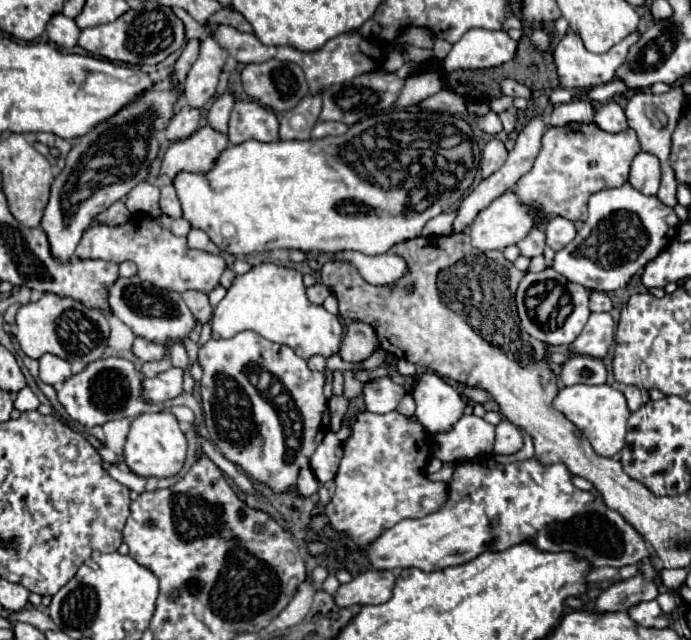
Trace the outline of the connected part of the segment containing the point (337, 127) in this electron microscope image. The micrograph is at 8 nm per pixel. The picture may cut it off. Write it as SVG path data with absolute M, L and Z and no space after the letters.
M315 123L313 131L311 131L311 137L313 139L323 139L323 137L329 137L329 135L343 135L347 131L347 125L343 123Z

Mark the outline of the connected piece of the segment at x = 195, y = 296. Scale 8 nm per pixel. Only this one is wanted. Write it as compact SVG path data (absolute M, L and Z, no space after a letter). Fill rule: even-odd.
M185 291L185 293L183 293L183 301L185 301L187 307L191 309L191 313L193 313L193 317L195 317L197 323L205 325L205 323L211 321L213 307L211 307L207 295L203 295L203 293L199 293L199 291Z

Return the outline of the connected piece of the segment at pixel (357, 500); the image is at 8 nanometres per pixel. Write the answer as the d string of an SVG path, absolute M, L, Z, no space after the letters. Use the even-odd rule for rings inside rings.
M361 411L355 417L355 423L351 423L351 437L343 447L343 459L335 475L335 495L325 507L331 529L351 537L351 541L365 555L365 549L375 543L383 531L391 529L399 521L407 517L425 517L433 511L439 511L447 503L447 483L431 481L427 477L427 459L431 459L431 437L417 419L409 419L397 411L385 415Z

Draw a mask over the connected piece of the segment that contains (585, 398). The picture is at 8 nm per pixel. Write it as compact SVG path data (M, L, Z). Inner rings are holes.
M571 385L563 387L559 395L555 397L555 407L583 433L583 437L591 443L595 453L601 457L613 457L623 449L625 443L625 431L627 431L627 419L629 409L625 395L611 387L611 385Z

